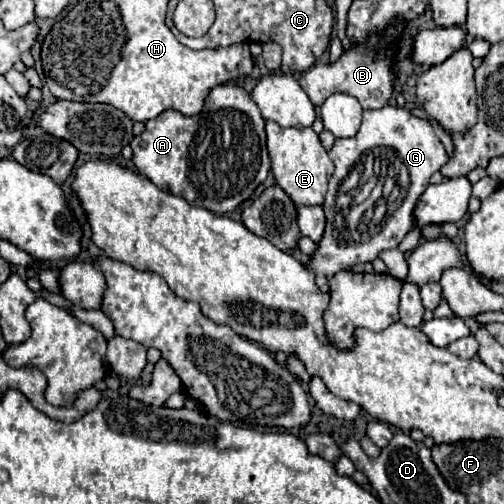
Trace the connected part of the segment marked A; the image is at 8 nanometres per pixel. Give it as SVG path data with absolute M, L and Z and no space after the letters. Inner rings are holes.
M223 84L213 88L199 116L181 116L177 110L163 110L145 126L145 132L131 142L137 170L157 188L213 214L235 210L269 174L265 120L249 92L239 86Z

